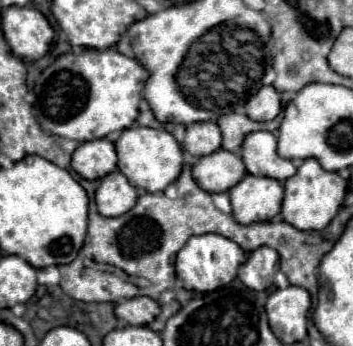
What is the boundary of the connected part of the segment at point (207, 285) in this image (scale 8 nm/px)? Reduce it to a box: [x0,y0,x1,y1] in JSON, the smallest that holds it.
[175,233,247,293]

